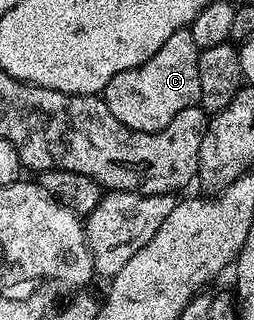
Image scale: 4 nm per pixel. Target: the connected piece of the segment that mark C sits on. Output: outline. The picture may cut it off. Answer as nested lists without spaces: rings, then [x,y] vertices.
[[[180,28],[146,62],[110,78],[110,82],[104,88],[102,99],[108,105],[110,114],[118,118],[118,122],[126,125],[131,132],[161,132],[182,110],[193,107],[199,101],[200,87],[198,86],[198,58],[201,49],[197,48],[191,31],[188,28]]]

